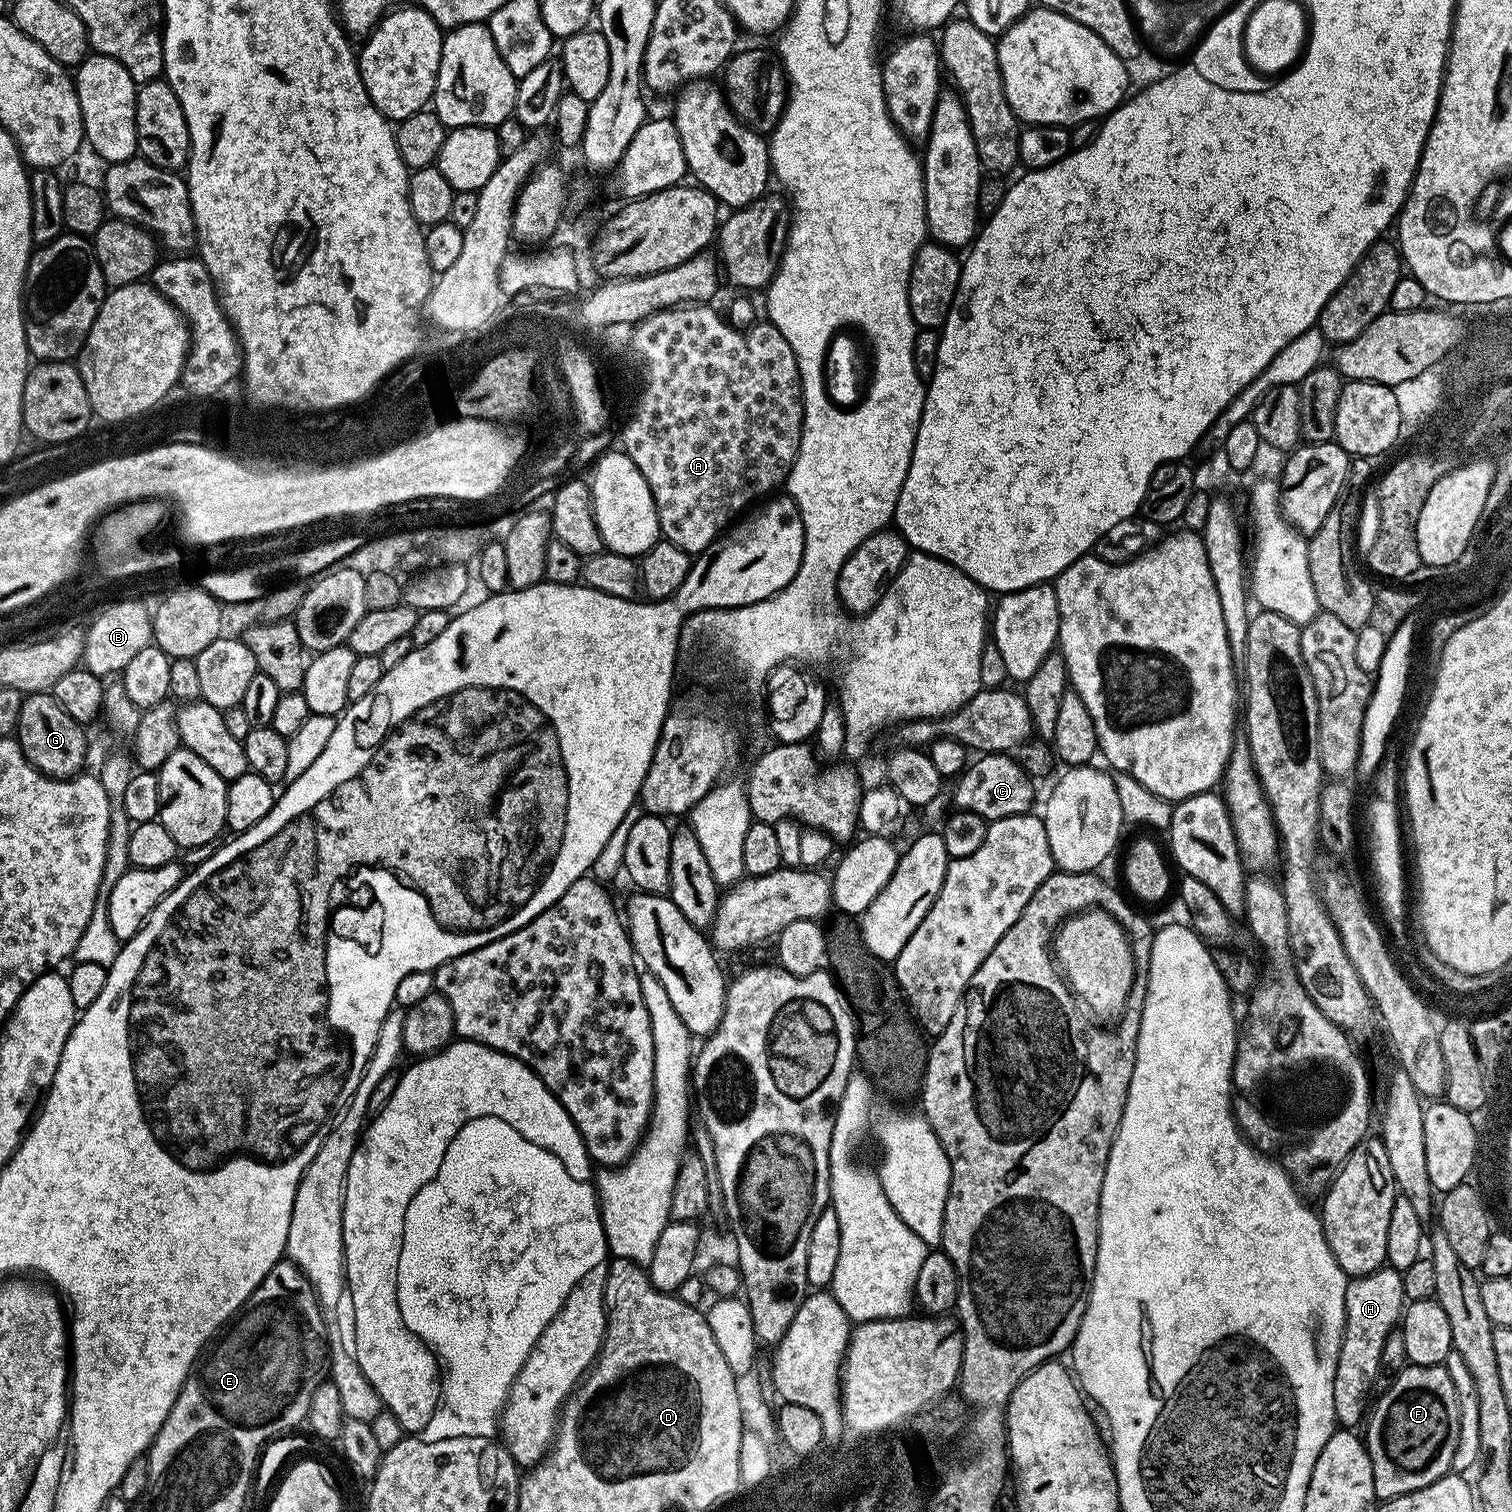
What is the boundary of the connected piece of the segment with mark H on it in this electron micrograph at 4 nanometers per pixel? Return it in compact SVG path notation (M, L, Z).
M1391 1266L1378 1268L1369 1276L1349 1279L1344 1299L1344 1337L1334 1374L1334 1414L1337 1425L1352 1430L1360 1419L1360 1423L1365 1419L1369 1407L1368 1391L1376 1375L1382 1372L1382 1346L1386 1346L1386 1338L1401 1323L1405 1304L1402 1275Z

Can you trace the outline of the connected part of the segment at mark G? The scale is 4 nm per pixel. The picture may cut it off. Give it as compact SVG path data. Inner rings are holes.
M51 691L34 692L25 695L22 702L22 714L18 714L18 726L14 739L24 751L24 757L45 776L71 778L81 771L84 755L88 752L88 740L84 737L85 729L51 694Z

